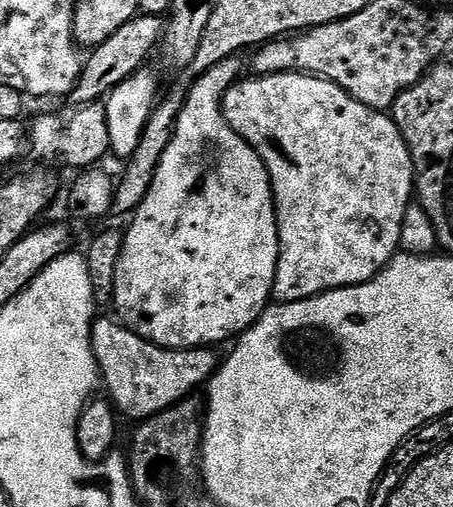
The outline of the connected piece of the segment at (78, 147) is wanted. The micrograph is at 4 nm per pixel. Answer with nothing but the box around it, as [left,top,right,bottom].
[27,101,110,168]

